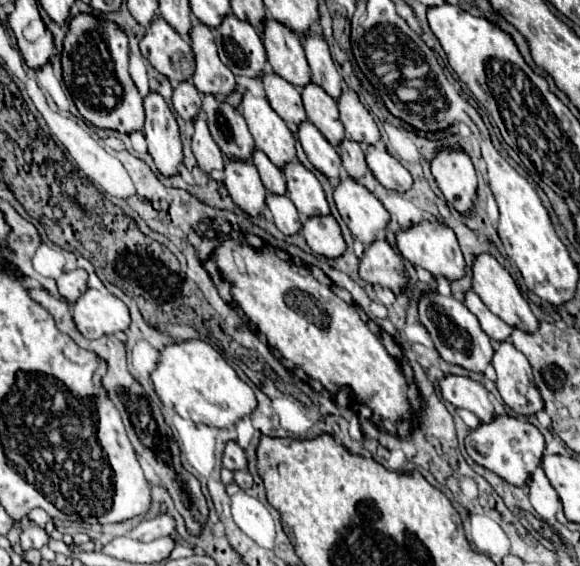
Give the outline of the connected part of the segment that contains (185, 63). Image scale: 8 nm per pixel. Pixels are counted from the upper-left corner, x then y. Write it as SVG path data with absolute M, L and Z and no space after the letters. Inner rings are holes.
M154 17L146 27L140 51L154 69L166 75L172 83L188 81L194 75L194 53L190 43L184 41L182 35L162 17Z

